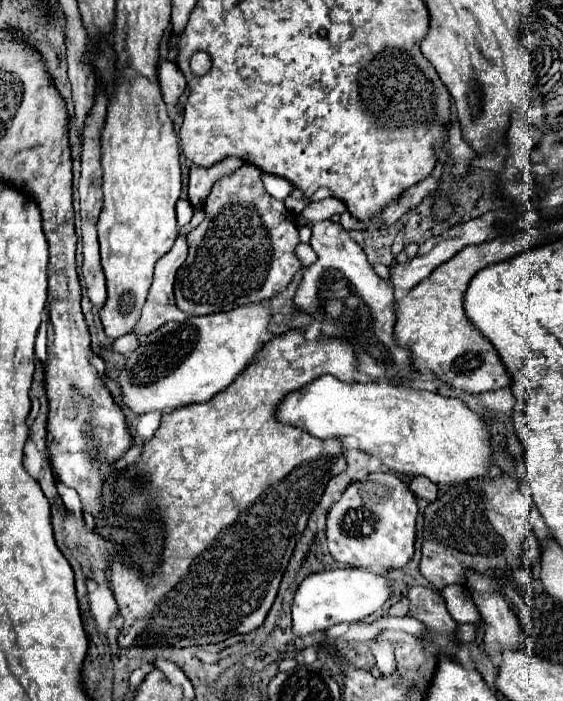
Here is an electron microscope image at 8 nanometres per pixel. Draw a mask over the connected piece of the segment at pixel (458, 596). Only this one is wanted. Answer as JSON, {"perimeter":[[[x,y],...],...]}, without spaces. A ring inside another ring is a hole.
{"perimeter":[[[453,584],[453,586],[447,586],[441,594],[447,602],[447,610],[453,616],[453,620],[463,622],[463,624],[465,622],[475,624],[481,620],[481,614],[477,612],[477,606],[475,606],[471,594],[467,592],[467,588]]]}

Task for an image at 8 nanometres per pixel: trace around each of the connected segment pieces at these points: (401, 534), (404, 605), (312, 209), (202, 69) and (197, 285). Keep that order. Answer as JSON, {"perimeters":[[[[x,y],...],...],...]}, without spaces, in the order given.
{"perimeters":[[[[377,472],[375,476],[371,476],[371,480],[361,480],[359,484],[351,484],[341,500],[337,500],[331,508],[329,508],[329,514],[327,514],[327,546],[329,546],[329,554],[333,556],[335,562],[343,564],[343,566],[349,566],[349,568],[365,568],[365,570],[371,570],[371,572],[377,572],[377,570],[397,570],[397,568],[403,568],[411,558],[413,558],[413,542],[415,542],[415,520],[417,520],[417,502],[415,502],[415,496],[411,494],[409,486],[393,472]]],[[[403,596],[399,602],[395,602],[389,610],[383,612],[383,616],[409,616],[409,600]]],[[[325,198],[319,202],[309,202],[301,214],[307,222],[317,222],[317,220],[327,220],[335,214],[341,216],[345,210],[347,210],[347,206],[339,198]]],[[[195,52],[191,58],[191,70],[193,74],[207,74],[211,68],[211,58],[207,52]]],[[[245,164],[231,176],[217,180],[211,194],[207,196],[203,204],[205,220],[199,224],[199,228],[189,232],[191,252],[175,278],[175,300],[185,314],[201,316],[211,312],[227,312],[243,304],[261,302],[287,288],[295,272],[301,268],[301,262],[295,254],[295,248],[299,244],[295,216],[285,208],[281,200],[275,200],[267,194],[261,176],[263,172],[257,166]]]]}

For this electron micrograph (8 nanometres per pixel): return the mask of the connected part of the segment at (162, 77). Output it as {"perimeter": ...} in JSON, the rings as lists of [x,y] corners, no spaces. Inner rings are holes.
{"perimeter":[[[161,60],[157,66],[157,78],[161,84],[161,92],[163,92],[163,100],[169,108],[175,106],[177,98],[185,92],[185,76],[179,72],[177,64],[171,60]]]}

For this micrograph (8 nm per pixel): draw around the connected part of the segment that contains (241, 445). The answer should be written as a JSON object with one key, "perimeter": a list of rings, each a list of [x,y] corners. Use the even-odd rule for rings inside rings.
{"perimeter":[[[289,330],[289,332],[269,340],[263,346],[263,352],[259,352],[259,360],[255,360],[255,364],[251,364],[251,368],[247,368],[247,372],[243,372],[243,376],[239,376],[239,380],[235,380],[235,384],[231,384],[229,388],[221,390],[219,394],[215,394],[207,402],[189,404],[189,406],[177,408],[177,410],[173,410],[169,414],[163,414],[161,426],[157,428],[155,438],[143,446],[143,456],[141,456],[139,464],[135,466],[135,470],[131,470],[131,474],[135,472],[135,474],[147,478],[147,484],[143,486],[143,490],[139,490],[139,488],[135,490],[131,482],[119,482],[117,484],[117,492],[121,496],[119,506],[121,506],[121,510],[125,514],[141,518],[141,516],[147,516],[149,510],[155,510],[163,518],[163,526],[167,528],[167,532],[165,532],[165,550],[163,550],[163,556],[161,556],[161,572],[157,576],[143,578],[137,572],[123,566],[119,558],[113,558],[111,564],[109,564],[109,568],[111,568],[111,588],[113,588],[113,594],[115,594],[117,604],[119,604],[119,614],[123,616],[123,626],[121,626],[121,632],[119,632],[119,646],[121,648],[135,646],[135,644],[139,644],[139,646],[147,646],[147,644],[167,646],[169,644],[169,646],[181,646],[181,648],[183,646],[193,646],[193,644],[213,644],[213,642],[227,640],[229,636],[235,636],[235,634],[253,632],[263,624],[263,620],[265,620],[265,616],[267,616],[267,612],[269,612],[269,608],[271,608],[271,604],[273,604],[273,600],[277,596],[281,576],[283,576],[283,572],[285,572],[285,568],[289,564],[289,558],[291,558],[291,554],[295,550],[295,544],[297,544],[297,540],[301,538],[301,534],[303,534],[303,530],[307,526],[309,514],[319,504],[321,494],[323,494],[327,482],[333,478],[333,474],[339,474],[339,472],[343,472],[347,468],[343,442],[339,438],[321,440],[321,438],[315,438],[315,436],[307,434],[305,430],[301,430],[297,426],[279,424],[277,408],[293,390],[299,390],[299,388],[307,386],[309,382],[317,380],[323,374],[337,376],[343,382],[355,382],[355,372],[357,372],[355,362],[357,362],[357,354],[355,354],[353,346],[347,340],[319,336],[317,340],[307,342],[305,334],[301,330]]]}

